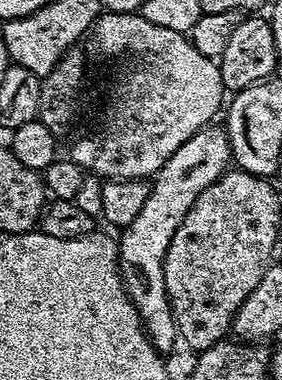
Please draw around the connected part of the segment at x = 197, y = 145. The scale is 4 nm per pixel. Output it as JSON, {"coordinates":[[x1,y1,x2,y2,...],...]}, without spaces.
{"coordinates":[[204,128,198,130,173,156,161,167,159,173,154,175,151,182,151,195,145,200,145,208,137,215,137,220,129,224,118,235,119,243,119,275,123,277,123,287,131,303,137,308,139,318,147,329,151,343,158,354,167,356,174,348,175,342,180,341,179,329,169,304,169,296,165,288,165,256,169,244,173,240,173,232,181,228,181,220,193,208,197,196,209,188,227,173,231,157,231,141,227,138,226,129,211,130]]}

